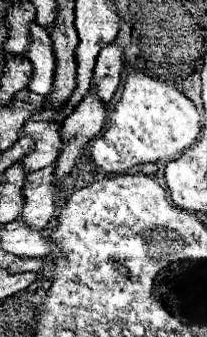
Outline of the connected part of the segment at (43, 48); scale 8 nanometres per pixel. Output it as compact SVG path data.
M33 22L31 26L31 38L33 42L25 52L25 58L29 58L29 62L33 64L33 78L29 82L29 90L47 96L53 88L55 74L55 54L51 48L51 38L45 30L41 30L41 26L37 26L37 22Z

